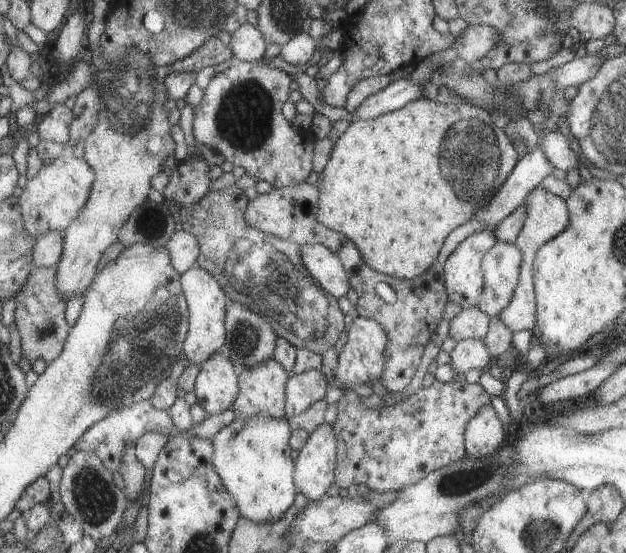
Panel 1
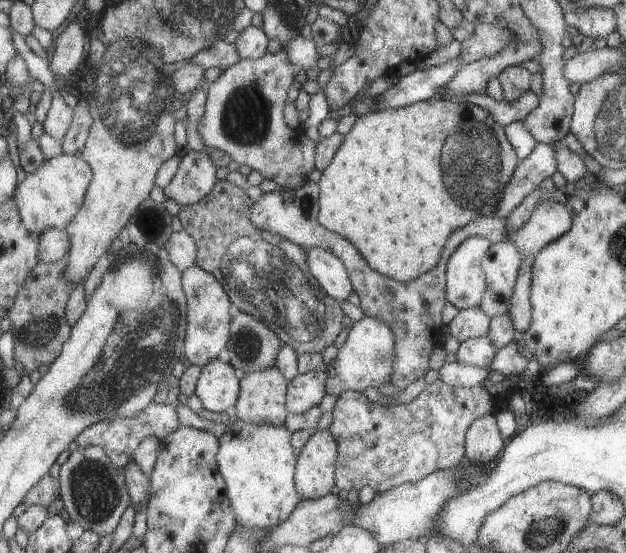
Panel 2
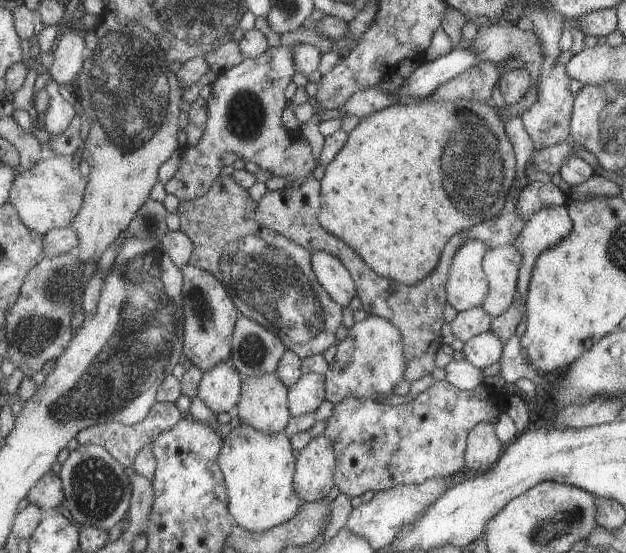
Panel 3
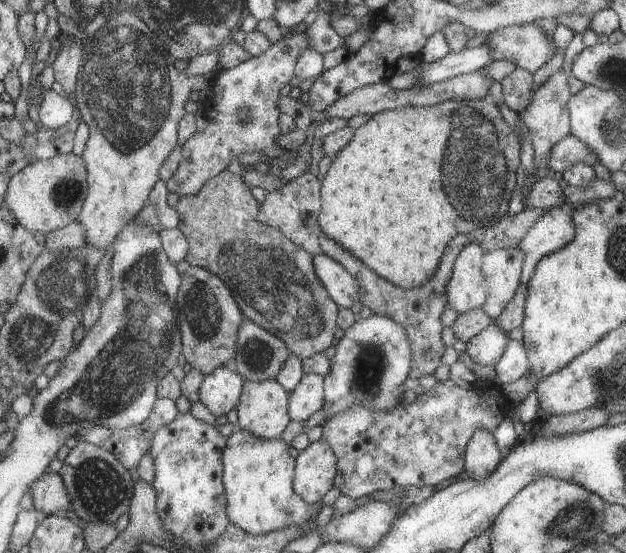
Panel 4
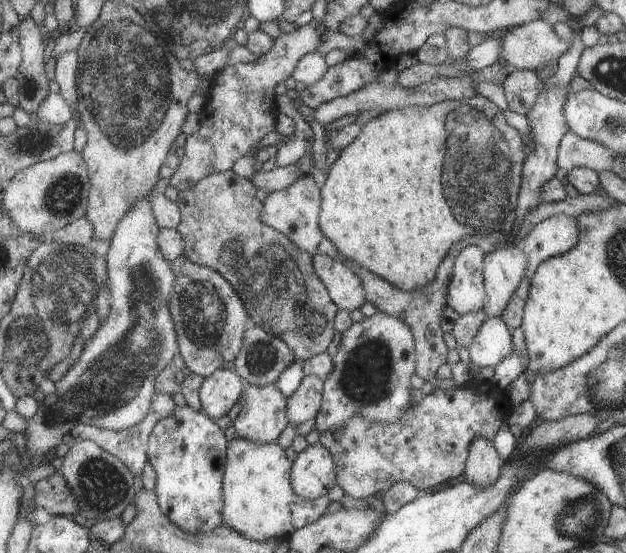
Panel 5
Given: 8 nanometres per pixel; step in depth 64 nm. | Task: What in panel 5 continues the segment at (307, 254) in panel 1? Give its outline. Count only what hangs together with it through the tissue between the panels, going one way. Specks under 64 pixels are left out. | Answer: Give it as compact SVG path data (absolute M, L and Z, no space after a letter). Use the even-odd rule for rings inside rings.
M325 254L313 257L317 276L327 286L329 296L336 301L337 308L351 311L364 302L364 285L361 279L342 261Z

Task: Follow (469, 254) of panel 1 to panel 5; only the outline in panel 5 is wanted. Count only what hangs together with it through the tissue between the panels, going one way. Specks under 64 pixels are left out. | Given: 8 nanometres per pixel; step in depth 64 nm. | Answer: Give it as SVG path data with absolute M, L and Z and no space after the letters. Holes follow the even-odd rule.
M475 245L460 250L448 280L446 304L458 315L479 310L487 302L484 292L484 252Z

